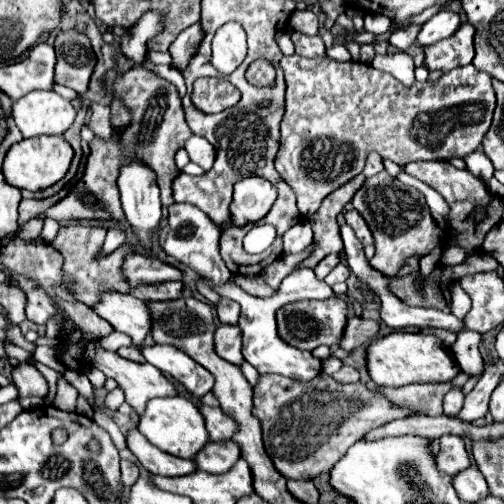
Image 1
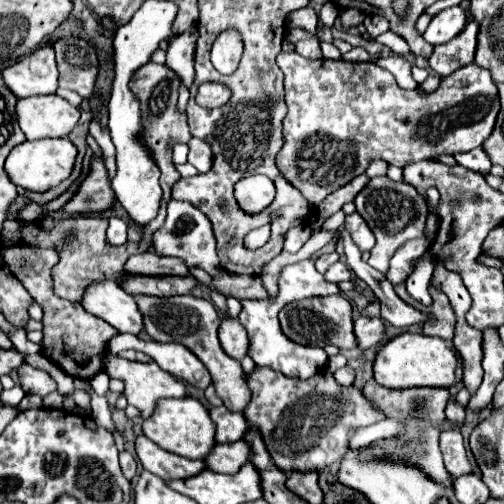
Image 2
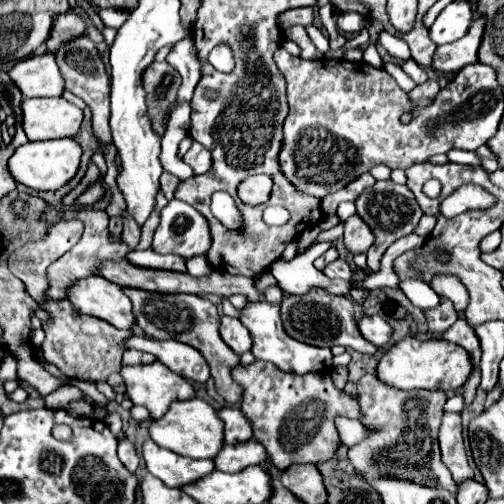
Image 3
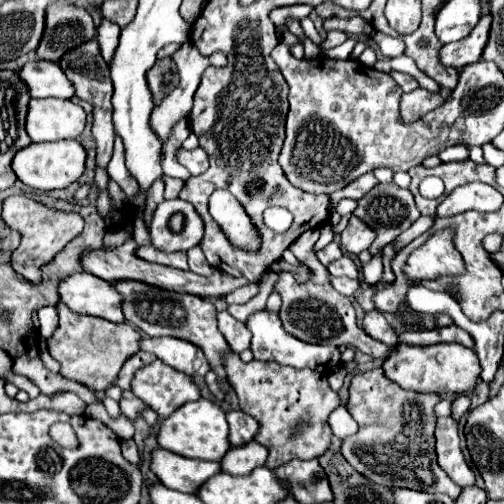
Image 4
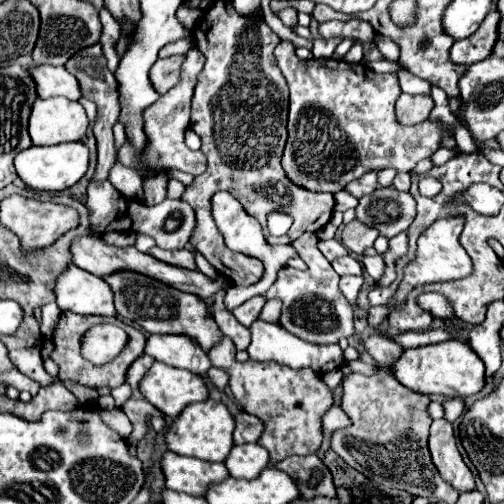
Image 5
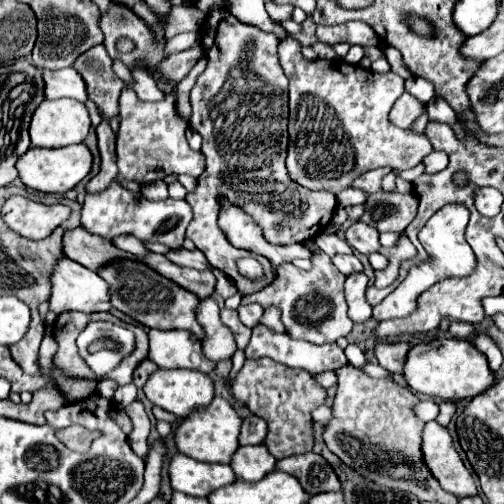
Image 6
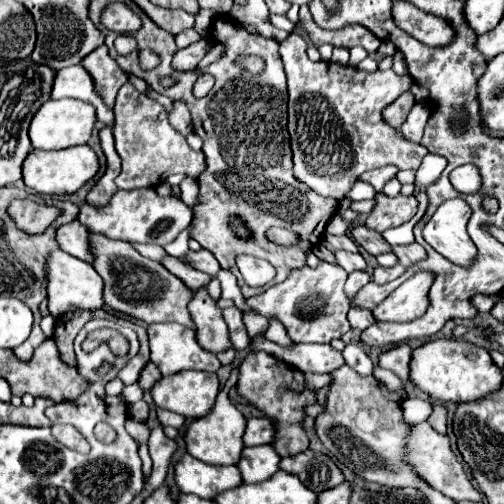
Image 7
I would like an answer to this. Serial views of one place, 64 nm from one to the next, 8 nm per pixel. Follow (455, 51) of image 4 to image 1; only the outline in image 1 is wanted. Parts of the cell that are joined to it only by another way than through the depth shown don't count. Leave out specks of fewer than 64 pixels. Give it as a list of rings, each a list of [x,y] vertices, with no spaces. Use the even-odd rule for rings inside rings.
[[[462,24],[448,40],[440,40],[440,44],[432,44],[424,48],[428,70],[442,70],[444,74],[466,66],[474,58],[474,28],[472,24]]]

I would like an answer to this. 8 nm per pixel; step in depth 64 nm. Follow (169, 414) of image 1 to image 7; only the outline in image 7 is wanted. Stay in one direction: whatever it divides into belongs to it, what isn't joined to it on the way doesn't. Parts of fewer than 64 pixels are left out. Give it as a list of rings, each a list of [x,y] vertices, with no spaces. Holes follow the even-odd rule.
[[[233,368],[229,379],[225,386],[218,394],[218,400],[214,404],[214,408],[210,410],[210,414],[196,418],[190,422],[190,426],[184,432],[184,442],[186,442],[186,450],[206,462],[206,464],[214,464],[214,466],[226,466],[226,464],[236,464],[240,460],[240,452],[244,448],[244,430],[246,430],[246,418],[242,416],[242,412],[228,400],[228,391],[235,387],[238,381],[239,368]]]

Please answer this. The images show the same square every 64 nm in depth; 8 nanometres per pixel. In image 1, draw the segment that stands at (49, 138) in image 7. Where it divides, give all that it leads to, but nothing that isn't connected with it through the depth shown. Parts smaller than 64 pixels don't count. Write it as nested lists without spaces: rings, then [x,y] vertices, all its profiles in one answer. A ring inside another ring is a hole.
[[[34,90],[30,94],[26,94],[24,98],[16,100],[12,106],[12,116],[16,120],[16,126],[20,128],[24,138],[34,138],[34,136],[42,136],[42,134],[50,134],[50,136],[62,136],[74,122],[76,118],[76,108],[64,100],[62,96],[58,96],[56,92],[46,92],[46,90]]]

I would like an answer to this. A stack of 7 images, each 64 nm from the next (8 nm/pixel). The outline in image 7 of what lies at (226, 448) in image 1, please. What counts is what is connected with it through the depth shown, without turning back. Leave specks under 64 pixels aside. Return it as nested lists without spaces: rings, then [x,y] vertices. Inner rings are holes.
[[[252,446],[242,450],[238,468],[242,472],[244,482],[258,484],[268,480],[280,470],[278,462],[280,462],[280,456],[272,446]]]

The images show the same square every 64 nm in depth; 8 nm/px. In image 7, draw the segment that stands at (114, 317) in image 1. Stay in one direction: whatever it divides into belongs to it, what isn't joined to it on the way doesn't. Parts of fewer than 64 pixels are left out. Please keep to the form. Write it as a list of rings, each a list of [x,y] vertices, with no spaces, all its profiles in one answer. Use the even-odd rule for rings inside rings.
[[[60,248],[56,252],[52,252],[46,260],[46,280],[48,280],[50,314],[54,318],[58,318],[70,310],[78,310],[78,308],[94,310],[94,308],[102,308],[102,304],[104,304],[104,300],[102,300],[104,282],[102,282],[100,274],[88,262],[82,262]]]

